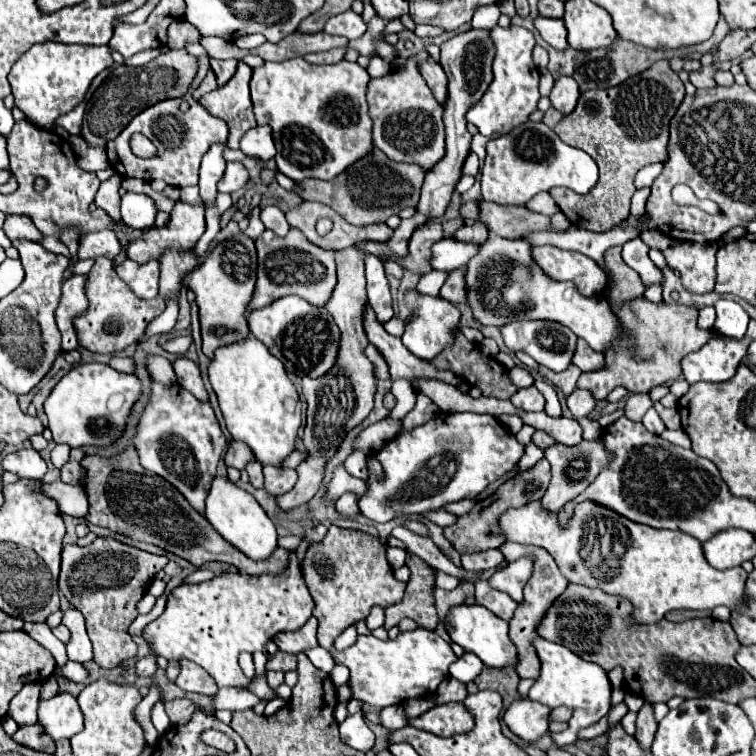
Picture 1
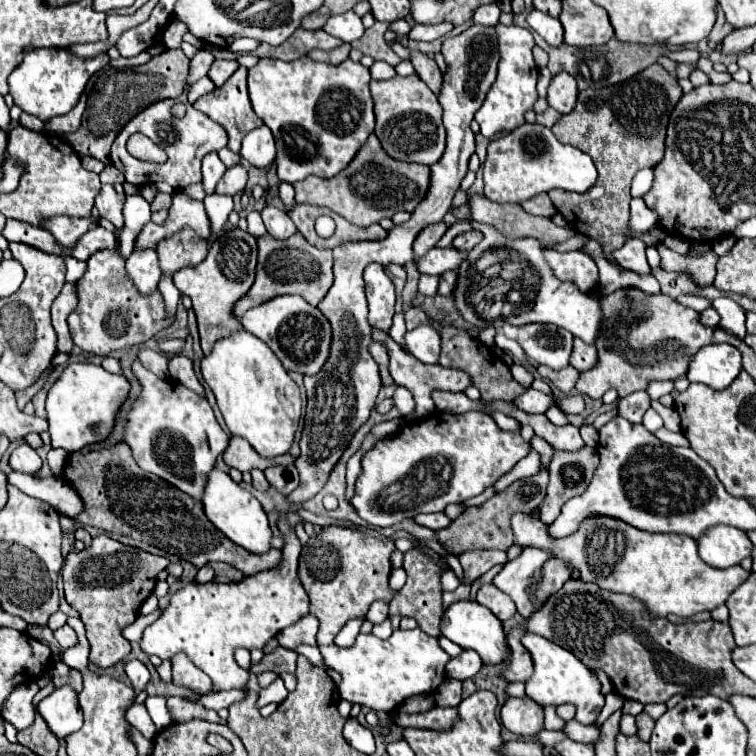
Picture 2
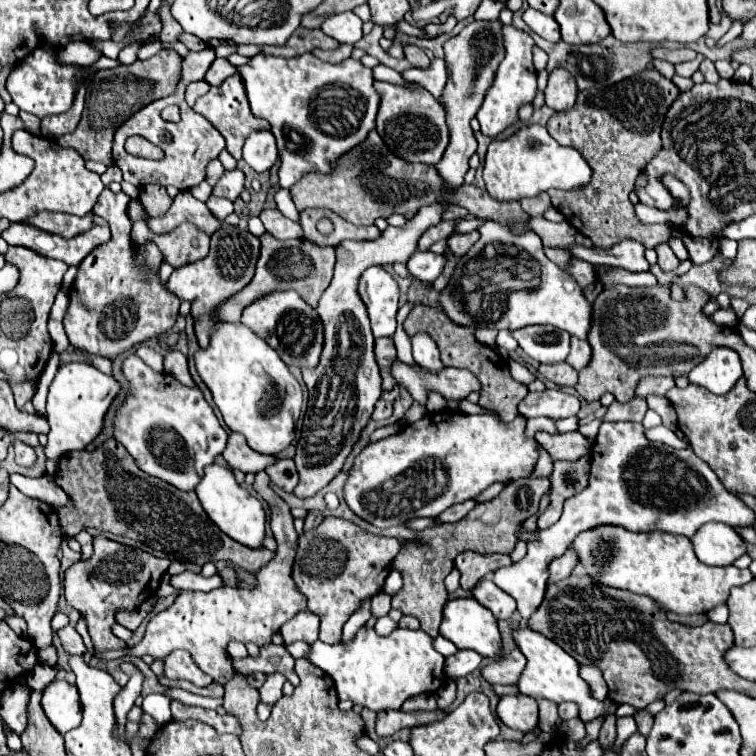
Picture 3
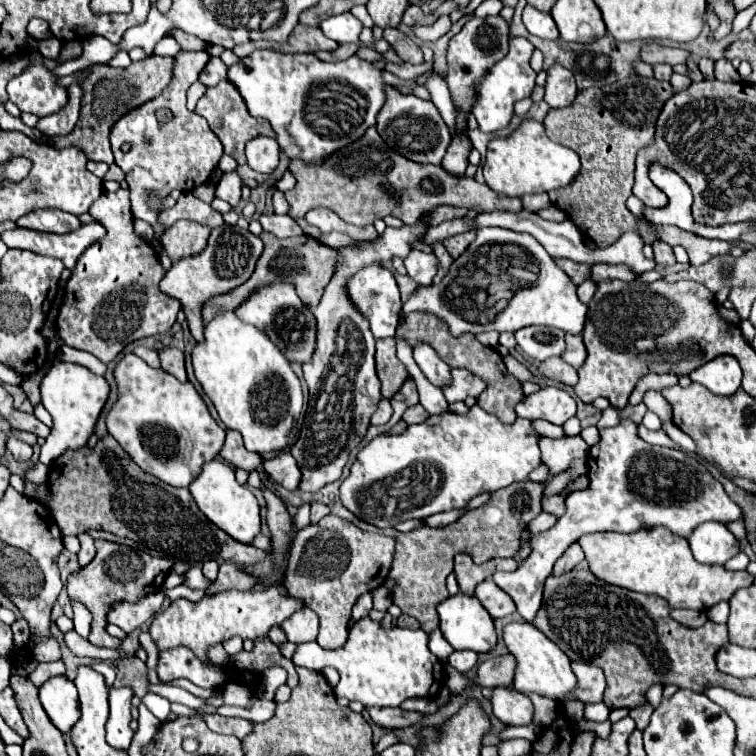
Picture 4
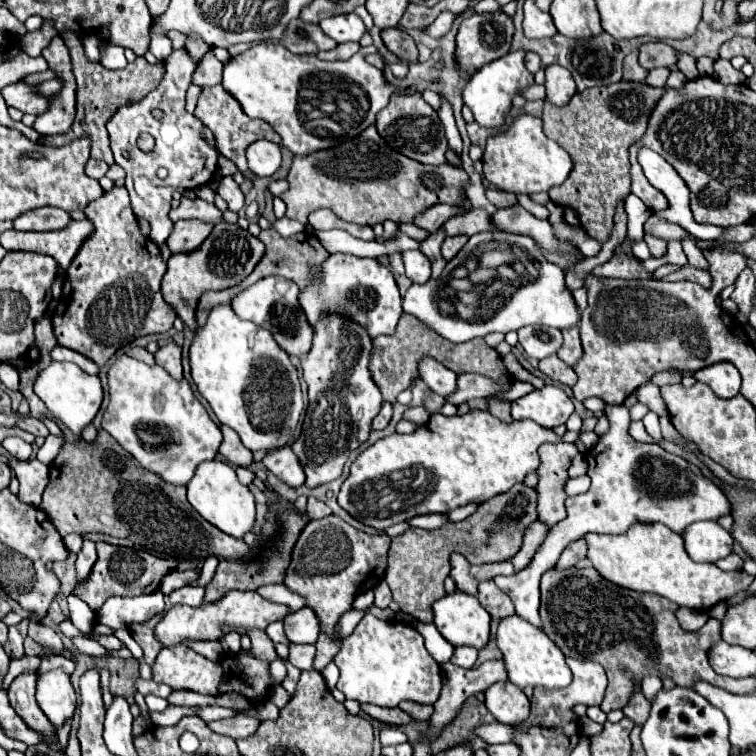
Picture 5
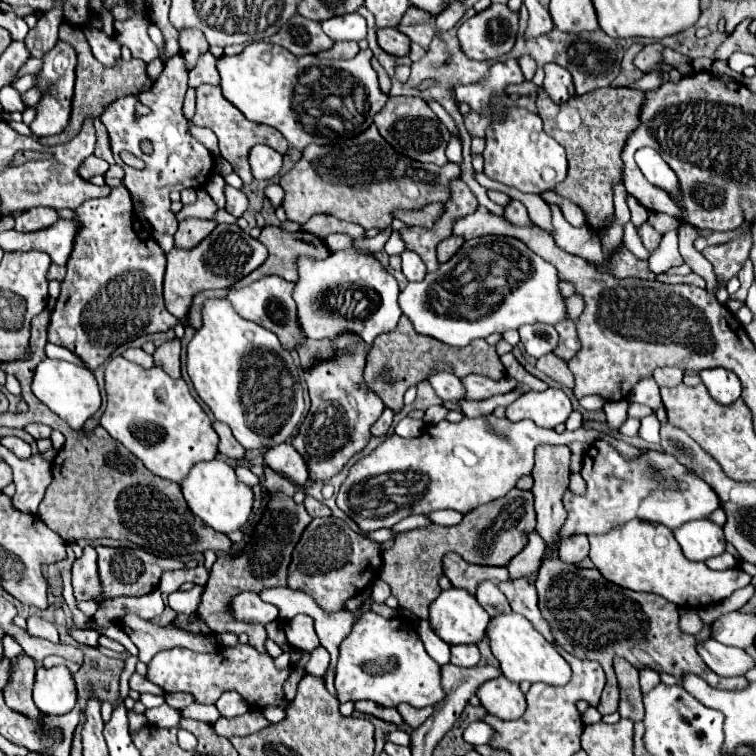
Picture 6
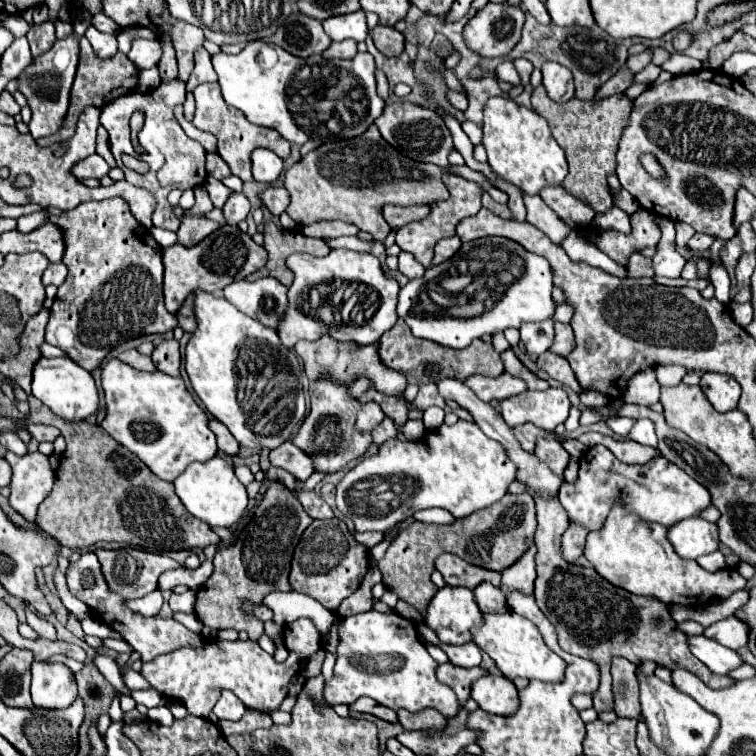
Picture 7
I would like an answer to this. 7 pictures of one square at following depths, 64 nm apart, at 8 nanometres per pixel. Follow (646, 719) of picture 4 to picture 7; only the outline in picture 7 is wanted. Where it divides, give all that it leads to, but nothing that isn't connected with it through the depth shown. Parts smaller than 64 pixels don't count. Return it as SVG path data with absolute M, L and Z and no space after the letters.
M626 658L612 660L612 678L614 678L614 712L620 718L640 718L640 700L638 700L638 678L636 664Z

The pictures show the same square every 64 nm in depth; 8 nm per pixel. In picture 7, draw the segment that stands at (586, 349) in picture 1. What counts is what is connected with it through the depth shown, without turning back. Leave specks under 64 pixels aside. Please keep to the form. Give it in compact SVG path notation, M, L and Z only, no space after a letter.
M554 322L554 330L556 330L556 340L554 340L550 352L566 358L574 350L574 346L576 346L574 330L572 330L570 324L562 324L562 322Z

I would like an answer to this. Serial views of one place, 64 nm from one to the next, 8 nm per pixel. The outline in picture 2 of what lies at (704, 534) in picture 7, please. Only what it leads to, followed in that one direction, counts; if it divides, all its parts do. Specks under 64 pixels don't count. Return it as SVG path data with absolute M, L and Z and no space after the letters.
M710 528L698 540L702 560L714 568L730 568L752 554L752 542L744 530L738 528Z

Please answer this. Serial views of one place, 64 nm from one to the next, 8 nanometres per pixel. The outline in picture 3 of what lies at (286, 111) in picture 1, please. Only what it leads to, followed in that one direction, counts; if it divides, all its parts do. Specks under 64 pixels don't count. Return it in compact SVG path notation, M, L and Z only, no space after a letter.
M256 54L250 60L250 64L240 66L238 72L244 80L246 96L254 116L270 122L270 130L278 144L278 156L280 156L278 176L282 188L290 188L308 172L330 174L336 168L338 160L344 154L348 154L352 148L362 144L370 132L370 126L374 126L376 110L378 110L378 96L372 88L374 78L370 74L370 68L362 66L362 62L358 60L328 64L312 54L302 54L292 60Z

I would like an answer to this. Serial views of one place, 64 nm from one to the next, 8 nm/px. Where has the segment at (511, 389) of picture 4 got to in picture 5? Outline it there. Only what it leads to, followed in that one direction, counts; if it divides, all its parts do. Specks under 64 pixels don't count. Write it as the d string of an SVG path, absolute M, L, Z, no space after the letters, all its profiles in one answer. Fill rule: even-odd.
M402 314L400 322L396 326L396 332L392 336L374 338L374 352L372 352L370 368L372 368L372 376L376 378L376 384L382 392L382 396L384 396L384 400L396 402L396 396L402 390L406 390L414 378L418 378L416 358L420 354L434 356L436 360L440 360L446 368L454 370L456 374L462 374L462 372L482 374L482 376L494 380L498 386L502 386L502 392L508 392L512 388L514 380L510 378L508 370L504 368L504 362L502 362L500 354L494 348L490 348L482 338L474 338L474 340L468 340L468 342L462 342L462 344L452 344L450 340L442 338L432 328L422 324L416 316ZM494 396L494 398L490 398L490 402L488 402L488 412L490 412L492 416L500 418L502 422L512 422L514 418L512 418L512 414L510 414L510 406L512 406L512 402L506 402L506 400L500 400L498 396Z

